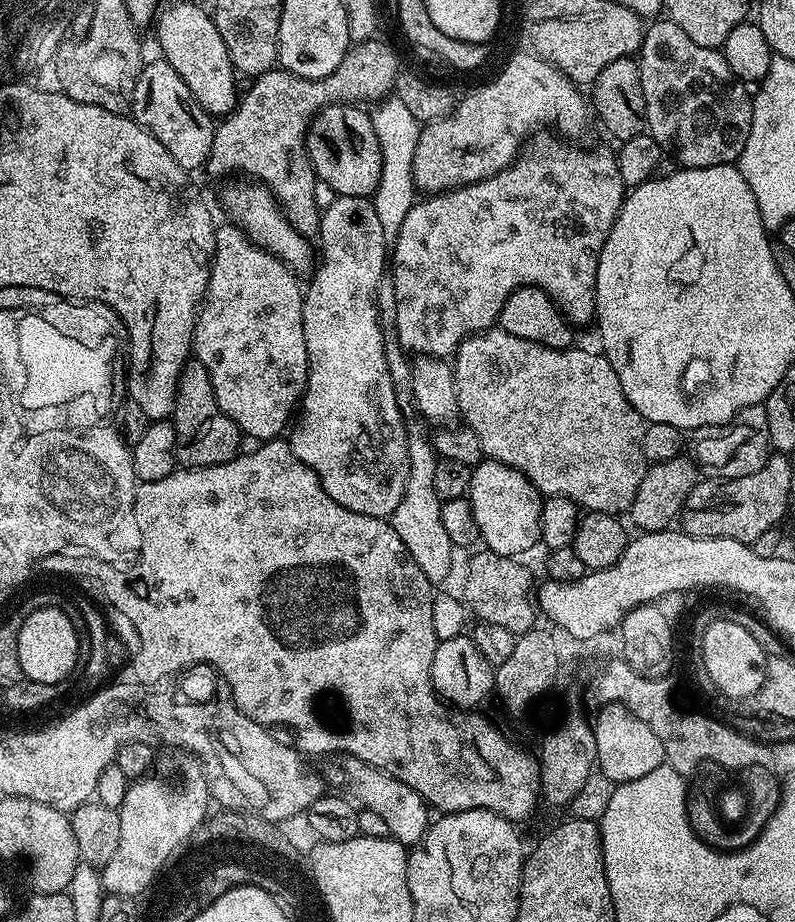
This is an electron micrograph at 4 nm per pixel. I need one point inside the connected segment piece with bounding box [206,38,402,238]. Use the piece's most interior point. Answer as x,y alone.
265,135

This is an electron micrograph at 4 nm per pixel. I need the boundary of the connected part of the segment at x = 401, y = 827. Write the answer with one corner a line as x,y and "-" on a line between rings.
345,755
343,759
344,780
348,783
349,790
352,791
351,799
360,808
369,808
374,810
374,814
379,814
386,821
388,836
391,839
405,846
419,844
430,823
430,815
428,816
430,808
424,799
413,788
406,786
406,782
394,778
381,768
370,766
356,756

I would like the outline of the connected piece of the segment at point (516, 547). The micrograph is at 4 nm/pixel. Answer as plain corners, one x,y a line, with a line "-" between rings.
491,458
481,459
480,463
472,468
467,499
473,508
474,521
480,531
479,539
487,551
494,554
502,554
503,556
520,558
523,557
523,552
530,551
534,546
537,547
540,538
542,496
517,468
511,468

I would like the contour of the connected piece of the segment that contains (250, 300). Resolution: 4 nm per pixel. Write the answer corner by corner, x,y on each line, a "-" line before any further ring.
231,222
221,223
217,227
212,273
204,302
196,313
192,352
210,374
218,406
222,406
224,413
239,426
241,433
254,435
265,442
281,435
288,415
290,420
294,409
301,403
304,389
308,387
304,292
296,280
297,273
276,256
271,256
265,248
252,243
241,228

